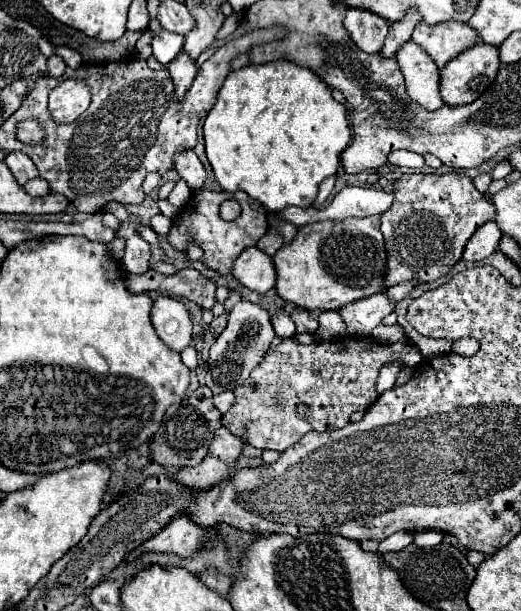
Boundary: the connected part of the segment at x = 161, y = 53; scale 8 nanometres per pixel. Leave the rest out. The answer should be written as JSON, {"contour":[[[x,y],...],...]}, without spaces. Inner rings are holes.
{"contour":[[[161,31],[155,39],[153,39],[153,57],[163,63],[169,65],[183,49],[183,37],[177,33],[169,33],[169,31]]]}

